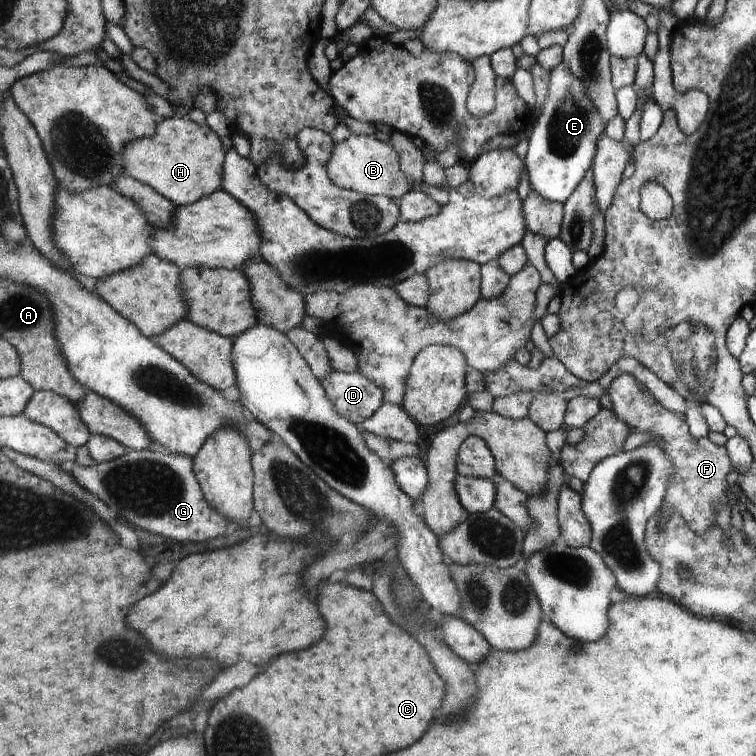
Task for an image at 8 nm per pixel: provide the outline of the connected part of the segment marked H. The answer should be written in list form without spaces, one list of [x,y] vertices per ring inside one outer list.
[[[168,116],[156,124],[154,136],[138,138],[124,146],[123,173],[131,176],[162,194],[177,206],[200,201],[204,196],[222,188],[222,164],[224,164],[224,146],[218,134],[206,124],[196,124],[189,117]]]

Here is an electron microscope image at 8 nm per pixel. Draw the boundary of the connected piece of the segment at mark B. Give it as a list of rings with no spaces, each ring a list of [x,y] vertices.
[[[350,133],[342,142],[335,143],[327,171],[336,186],[362,194],[384,196],[397,201],[404,197],[404,194],[410,193],[410,190],[418,190],[430,195],[440,205],[444,206],[450,201],[450,194],[447,190],[426,182],[422,182],[416,189],[414,182],[407,177],[407,174],[404,174],[396,150],[386,141],[380,142],[380,139],[373,134],[366,136]]]

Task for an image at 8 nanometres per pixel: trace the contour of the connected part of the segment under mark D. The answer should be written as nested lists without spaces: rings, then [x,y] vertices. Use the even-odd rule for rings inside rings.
[[[331,371],[327,377],[324,376],[324,378],[318,379],[324,390],[327,391],[328,400],[332,402],[336,412],[357,425],[374,416],[380,406],[384,404],[384,391],[382,388],[378,384],[374,384],[372,380],[368,380],[364,374],[360,374],[358,371],[351,373]]]

